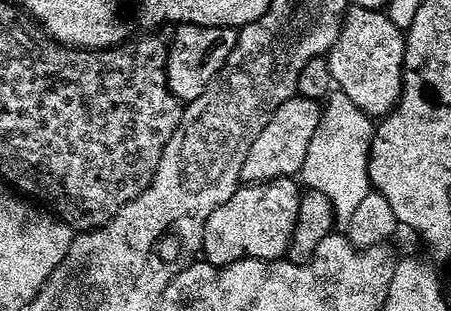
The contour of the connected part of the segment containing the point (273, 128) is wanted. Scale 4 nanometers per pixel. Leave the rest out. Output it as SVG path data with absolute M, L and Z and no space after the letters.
M302 95L291 96L266 122L262 134L254 138L250 150L246 154L246 162L242 162L240 178L244 184L263 184L279 176L295 177L300 171L302 162L306 162L306 149L310 146L310 138L314 138L314 130L318 130L321 101L311 100Z

